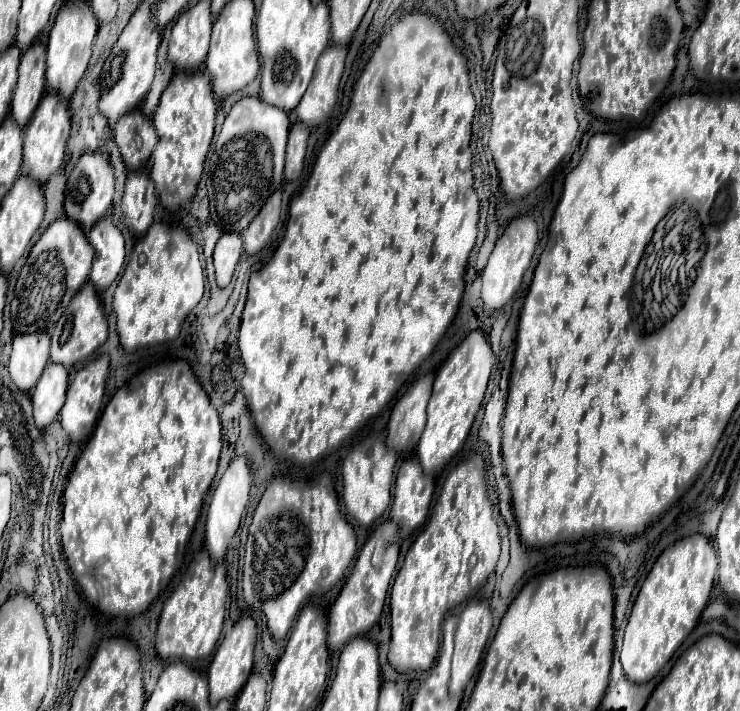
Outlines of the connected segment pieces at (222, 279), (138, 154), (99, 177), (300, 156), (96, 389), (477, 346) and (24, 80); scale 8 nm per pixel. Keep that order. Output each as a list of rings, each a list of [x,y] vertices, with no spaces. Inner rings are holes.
[[[224,233],[214,247],[214,269],[218,287],[226,287],[232,279],[234,267],[242,255],[242,237],[238,233]]]
[[[140,109],[126,113],[114,127],[114,141],[130,171],[142,169],[158,141],[154,123]]]
[[[102,151],[84,153],[68,177],[64,211],[66,211],[68,219],[72,219],[84,227],[92,227],[112,207],[112,195],[114,195],[114,169],[110,165],[108,153],[102,153]]]
[[[294,123],[288,135],[288,145],[286,145],[286,165],[284,165],[284,177],[288,181],[294,181],[300,177],[302,167],[304,167],[304,155],[306,155],[306,143],[308,143],[308,127]]]
[[[100,355],[96,357],[94,361],[90,361],[86,367],[82,367],[74,381],[70,383],[68,387],[68,393],[66,393],[66,403],[60,411],[60,423],[62,423],[62,429],[66,431],[66,435],[76,441],[76,443],[82,443],[90,437],[94,425],[96,425],[96,419],[98,419],[98,413],[100,413],[100,407],[102,407],[102,397],[104,397],[104,385],[106,385],[106,377],[108,377],[108,355]]]
[[[476,329],[464,337],[464,341],[446,357],[436,373],[434,391],[428,401],[428,421],[424,433],[418,441],[418,461],[428,475],[436,475],[454,457],[454,453],[464,445],[474,417],[482,405],[484,391],[494,365],[494,355],[486,335]]]
[[[34,43],[20,59],[18,85],[12,97],[12,117],[20,127],[28,123],[40,97],[44,95],[46,85],[44,73],[46,73],[46,47],[42,43]]]

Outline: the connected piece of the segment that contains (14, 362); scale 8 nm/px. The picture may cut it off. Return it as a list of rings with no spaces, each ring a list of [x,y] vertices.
[[[30,333],[14,337],[8,371],[18,389],[30,391],[36,385],[48,363],[48,349],[50,349],[48,333]]]

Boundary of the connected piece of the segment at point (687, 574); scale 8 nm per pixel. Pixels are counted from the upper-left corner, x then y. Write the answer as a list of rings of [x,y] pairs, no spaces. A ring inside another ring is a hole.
[[[700,533],[680,539],[660,553],[652,571],[640,587],[624,633],[620,661],[630,681],[650,681],[690,635],[710,599],[716,567],[716,549],[710,539]]]

